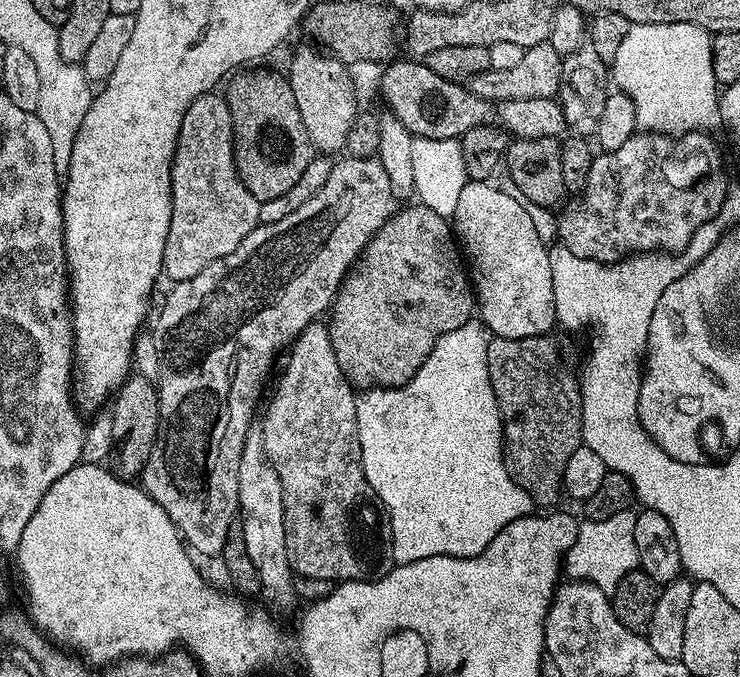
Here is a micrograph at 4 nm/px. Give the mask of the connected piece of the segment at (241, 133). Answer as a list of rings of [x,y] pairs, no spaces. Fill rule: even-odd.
[[[264,68],[248,71],[252,70],[237,71],[227,81],[228,92],[223,93],[232,119],[232,158],[241,182],[256,200],[282,198],[311,162],[314,145],[306,134],[288,76]]]

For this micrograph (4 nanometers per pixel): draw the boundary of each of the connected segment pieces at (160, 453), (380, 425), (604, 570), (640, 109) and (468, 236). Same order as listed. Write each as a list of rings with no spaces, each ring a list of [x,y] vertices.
[[[360,158],[343,159],[340,161],[337,159],[333,163],[330,178],[326,178],[326,186],[322,186],[322,190],[318,190],[318,194],[314,194],[314,198],[310,198],[310,202],[304,203],[299,210],[294,210],[294,214],[289,214],[288,217],[282,218],[278,222],[257,224],[254,230],[250,230],[250,234],[246,234],[246,238],[242,238],[242,242],[238,242],[238,246],[234,250],[230,250],[230,254],[226,254],[226,258],[218,258],[214,262],[210,262],[210,266],[206,266],[198,274],[194,274],[194,278],[175,281],[171,285],[172,289],[169,290],[168,297],[164,300],[164,305],[160,308],[160,313],[156,316],[156,328],[151,329],[154,344],[157,347],[158,366],[160,367],[160,375],[154,383],[160,399],[160,425],[154,442],[154,450],[150,450],[150,458],[144,463],[142,487],[147,492],[148,497],[154,502],[158,502],[158,506],[162,506],[162,510],[166,510],[166,514],[172,519],[173,526],[177,528],[187,547],[193,553],[196,551],[200,556],[219,557],[223,553],[224,543],[228,537],[228,527],[237,519],[240,511],[238,464],[242,459],[243,444],[253,427],[251,426],[252,411],[256,408],[256,399],[259,398],[260,391],[264,388],[264,379],[267,378],[268,371],[271,370],[272,363],[275,362],[276,355],[280,352],[280,347],[284,343],[285,347],[299,336],[305,328],[315,321],[312,320],[315,316],[320,316],[323,312],[325,315],[329,311],[334,299],[341,291],[342,283],[346,278],[344,274],[347,272],[348,266],[355,258],[357,261],[357,258],[363,253],[365,245],[384,225],[385,213],[368,212],[371,208],[386,207],[388,200],[393,199],[391,184],[383,166],[379,162],[365,162]]]
[[[469,322],[458,326],[458,330],[450,330],[442,338],[438,338],[426,362],[422,362],[419,370],[401,388],[372,386],[364,390],[368,392],[356,396],[356,425],[362,470],[366,482],[372,487],[373,497],[386,513],[388,526],[392,529],[392,558],[396,564],[418,562],[431,556],[478,556],[510,522],[533,515],[532,500],[526,494],[526,490],[522,490],[512,481],[504,465],[504,420],[488,373],[488,342],[489,337],[483,323]]]
[[[628,508],[610,518],[581,521],[576,543],[564,556],[565,573],[578,582],[590,583],[606,593],[617,588],[618,582],[638,566],[637,546],[634,545],[635,513]]]
[[[633,24],[629,27],[626,38],[622,38],[622,46],[618,46],[618,54],[610,61],[610,76],[615,87],[624,92],[634,102],[634,114],[636,115],[636,126],[640,132],[655,132],[662,136],[675,136],[677,138],[685,134],[704,134],[715,124],[721,123],[720,98],[718,85],[714,78],[712,69],[712,36],[705,28],[699,28],[693,24]]]
[[[469,179],[451,219],[463,255],[474,258],[475,266],[482,272],[494,274],[494,280],[518,286],[518,294],[522,296],[520,304],[526,308],[526,312],[522,310],[526,322],[522,324],[520,334],[522,338],[530,338],[551,333],[557,319],[552,285],[553,257],[548,256],[549,245],[539,240],[524,207],[504,194],[495,183]]]

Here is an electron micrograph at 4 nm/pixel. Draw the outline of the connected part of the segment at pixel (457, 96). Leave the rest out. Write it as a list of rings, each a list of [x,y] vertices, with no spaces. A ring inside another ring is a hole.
[[[402,60],[391,61],[385,67],[380,88],[391,108],[389,111],[410,134],[424,140],[459,139],[471,128],[487,121],[487,103],[469,92],[465,85],[439,77],[423,61]]]

